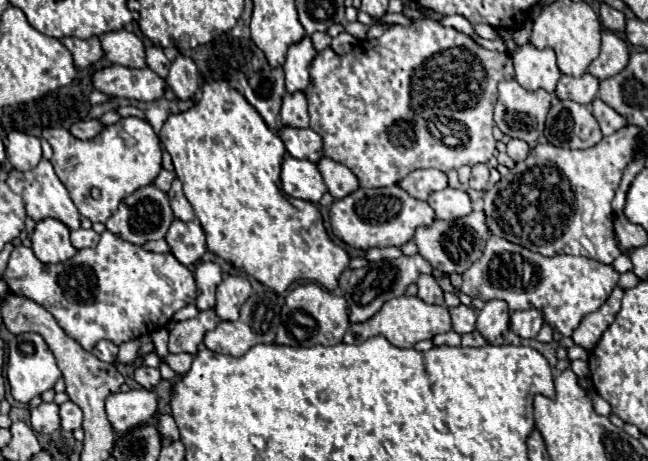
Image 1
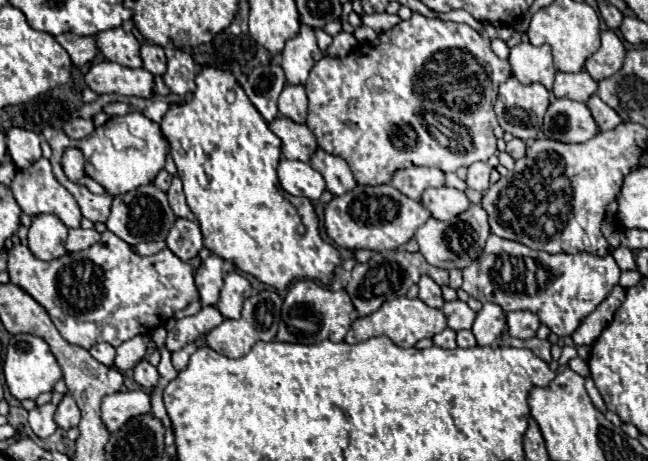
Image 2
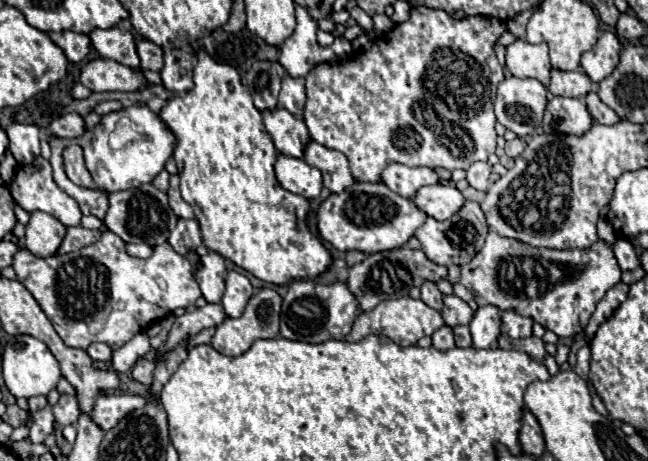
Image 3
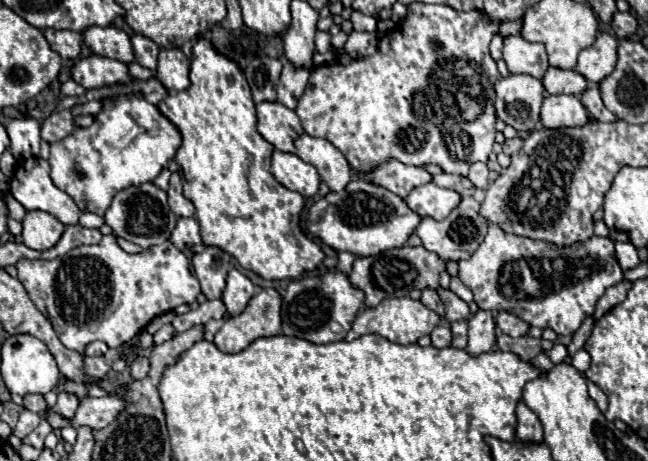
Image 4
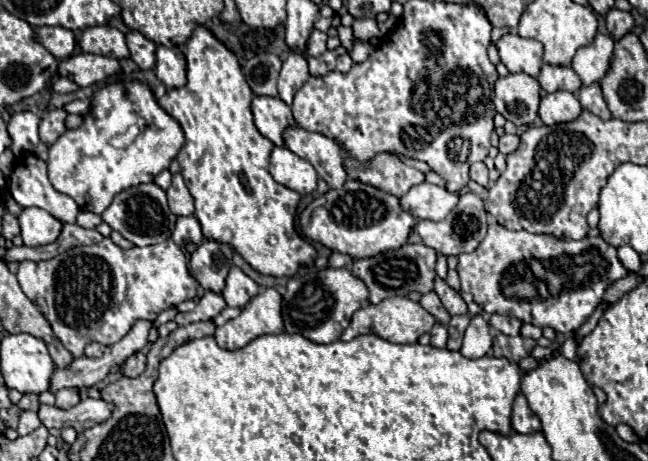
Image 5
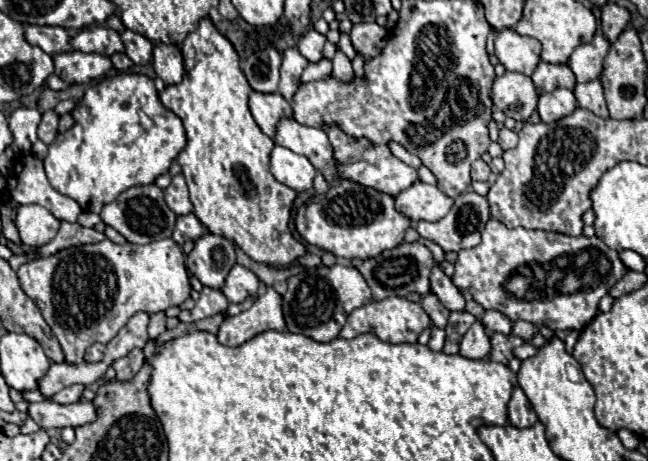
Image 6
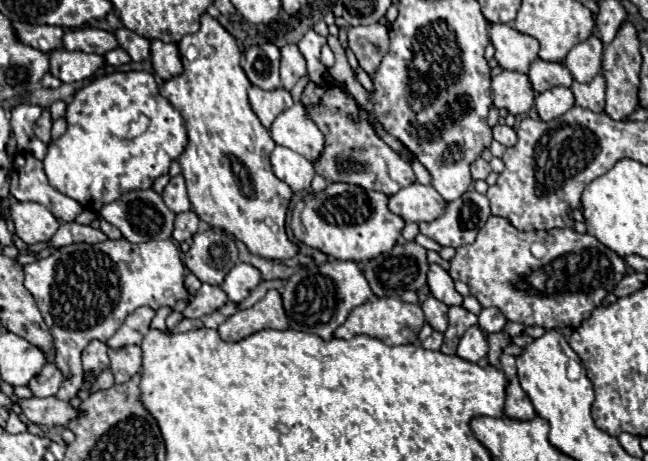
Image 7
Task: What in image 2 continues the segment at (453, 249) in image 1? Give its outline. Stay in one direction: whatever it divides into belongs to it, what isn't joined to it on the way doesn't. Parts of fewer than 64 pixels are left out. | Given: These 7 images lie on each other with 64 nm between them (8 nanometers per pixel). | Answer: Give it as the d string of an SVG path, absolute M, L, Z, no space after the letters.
M470 206L466 212L462 212L456 218L450 218L446 222L440 222L436 218L430 218L426 224L422 224L414 238L420 244L420 254L436 268L444 268L444 270L462 270L468 264L472 264L484 250L484 244L490 236L490 226L486 220L486 212L482 206Z

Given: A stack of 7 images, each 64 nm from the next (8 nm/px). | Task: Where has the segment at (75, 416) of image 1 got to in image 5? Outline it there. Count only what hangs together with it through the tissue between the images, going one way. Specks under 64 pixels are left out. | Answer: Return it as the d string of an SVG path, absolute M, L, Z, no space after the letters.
M62 388L60 392L56 392L56 406L58 408L72 408L78 402L80 402L78 388Z

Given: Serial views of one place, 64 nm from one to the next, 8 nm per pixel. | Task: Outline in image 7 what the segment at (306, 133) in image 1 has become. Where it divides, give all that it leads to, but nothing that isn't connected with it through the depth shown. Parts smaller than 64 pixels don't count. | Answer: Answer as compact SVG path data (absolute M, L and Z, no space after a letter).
M250 86L248 98L250 98L250 106L252 106L254 114L260 118L260 122L262 122L262 126L266 130L270 130L274 118L280 112L288 110L294 104L290 92L286 92L282 88L276 88L276 90L266 92L266 90L260 90L256 86Z

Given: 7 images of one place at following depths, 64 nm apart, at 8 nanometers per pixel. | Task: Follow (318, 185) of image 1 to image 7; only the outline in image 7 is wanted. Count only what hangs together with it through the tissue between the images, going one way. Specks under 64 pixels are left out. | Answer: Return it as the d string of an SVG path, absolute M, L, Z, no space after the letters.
M276 146L270 154L270 162L272 162L274 174L282 182L286 182L294 192L310 190L310 182L316 174L314 164L310 160L306 160L304 156L300 156L290 148Z

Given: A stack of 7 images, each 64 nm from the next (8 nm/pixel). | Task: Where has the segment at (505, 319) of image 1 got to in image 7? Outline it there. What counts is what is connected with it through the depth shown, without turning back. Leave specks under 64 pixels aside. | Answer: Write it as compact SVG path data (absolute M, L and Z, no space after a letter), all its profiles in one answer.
M470 326L458 344L458 356L468 362L480 362L488 354L486 334L478 326Z

